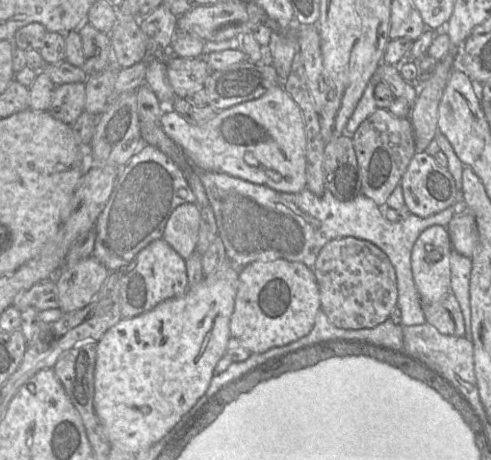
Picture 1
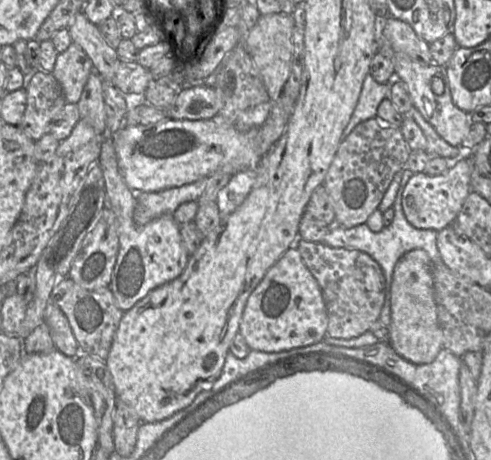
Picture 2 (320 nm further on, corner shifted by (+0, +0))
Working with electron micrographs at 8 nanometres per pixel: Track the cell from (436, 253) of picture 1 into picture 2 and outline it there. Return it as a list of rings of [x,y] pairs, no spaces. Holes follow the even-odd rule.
[[[413,249],[398,260],[392,277],[391,322],[387,341],[398,355],[414,364],[433,362],[443,348],[443,332],[434,297],[432,265],[425,250]]]

